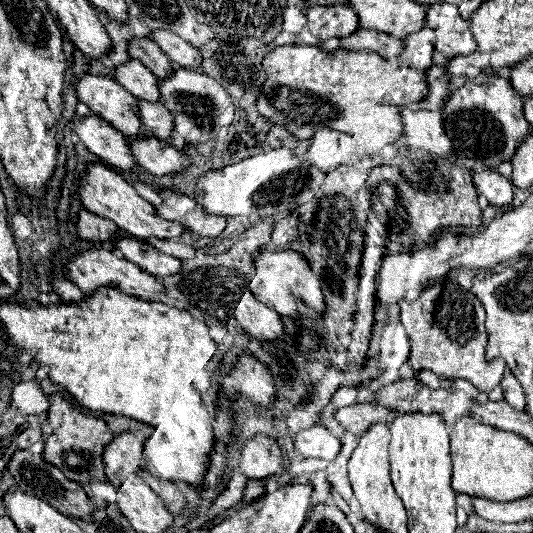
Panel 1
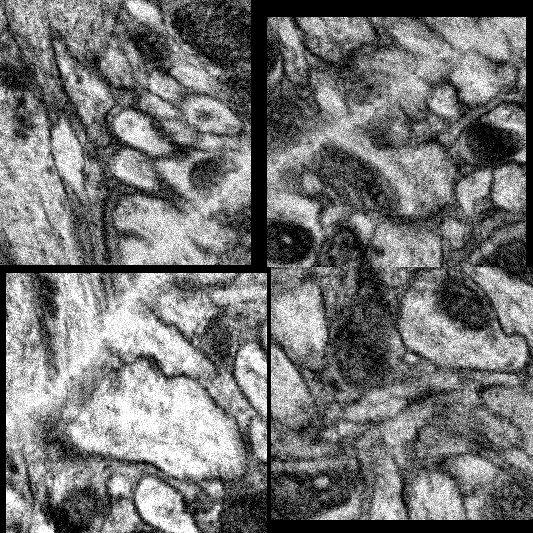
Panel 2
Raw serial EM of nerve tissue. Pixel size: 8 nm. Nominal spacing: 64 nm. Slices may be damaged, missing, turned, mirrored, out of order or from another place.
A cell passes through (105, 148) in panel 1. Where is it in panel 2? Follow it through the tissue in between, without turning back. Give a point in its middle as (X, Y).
(129, 166)

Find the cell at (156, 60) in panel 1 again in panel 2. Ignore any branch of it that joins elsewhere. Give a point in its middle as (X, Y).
(162, 85)

